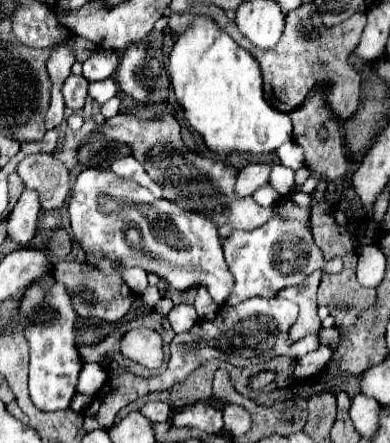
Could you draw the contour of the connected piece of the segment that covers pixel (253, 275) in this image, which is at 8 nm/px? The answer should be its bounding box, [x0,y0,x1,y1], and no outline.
[224,193,342,305]

